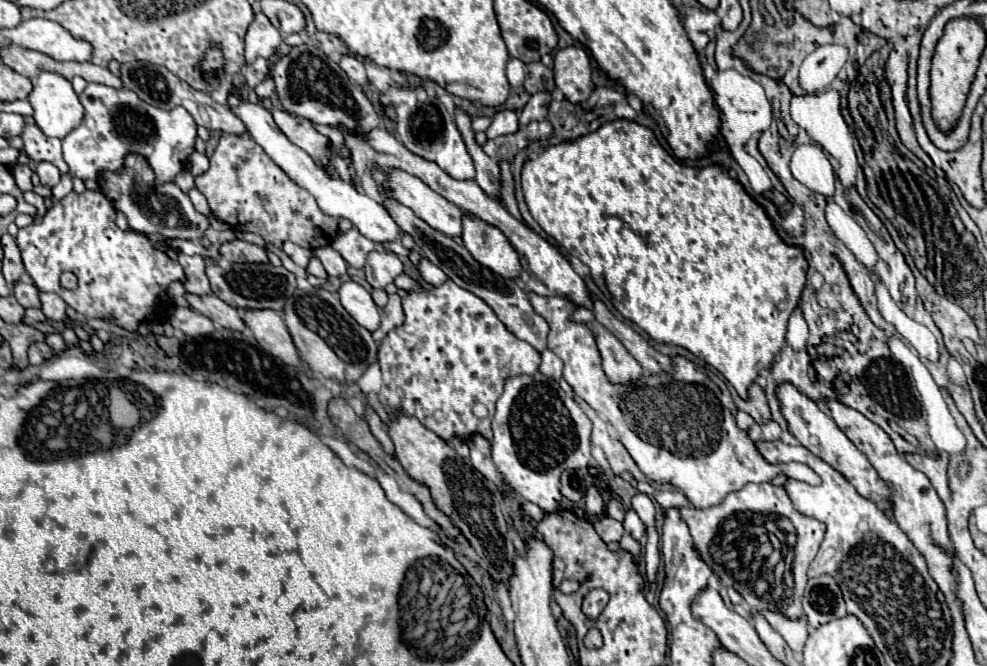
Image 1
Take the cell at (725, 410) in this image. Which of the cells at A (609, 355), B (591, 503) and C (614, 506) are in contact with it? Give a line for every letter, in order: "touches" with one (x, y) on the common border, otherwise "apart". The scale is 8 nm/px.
A: touches (602, 365)
B: apart
C: apart

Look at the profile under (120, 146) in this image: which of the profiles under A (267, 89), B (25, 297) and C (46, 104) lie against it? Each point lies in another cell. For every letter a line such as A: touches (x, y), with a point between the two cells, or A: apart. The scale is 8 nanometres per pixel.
A: apart
B: apart
C: touches (82, 117)

